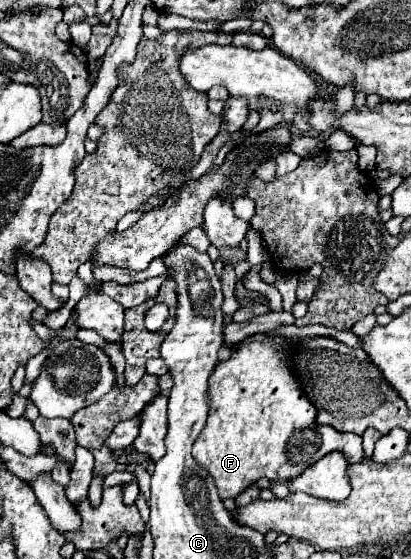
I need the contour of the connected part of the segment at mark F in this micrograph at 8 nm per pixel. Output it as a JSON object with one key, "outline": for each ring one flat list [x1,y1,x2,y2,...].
{"outline":[[267,336,261,340,257,338,243,340,243,344,233,352,229,360,217,364,213,376,209,378,209,416,203,432,193,444,193,458,211,474,221,500,237,498,259,478,287,484,289,478,299,476,305,468,309,468,335,448,343,452,351,460,351,464,363,460,361,436,341,434,331,426,315,424,317,410,313,404,309,404,307,396,303,396,301,386,291,372,289,364,291,346,293,346,291,340,273,340]]}

